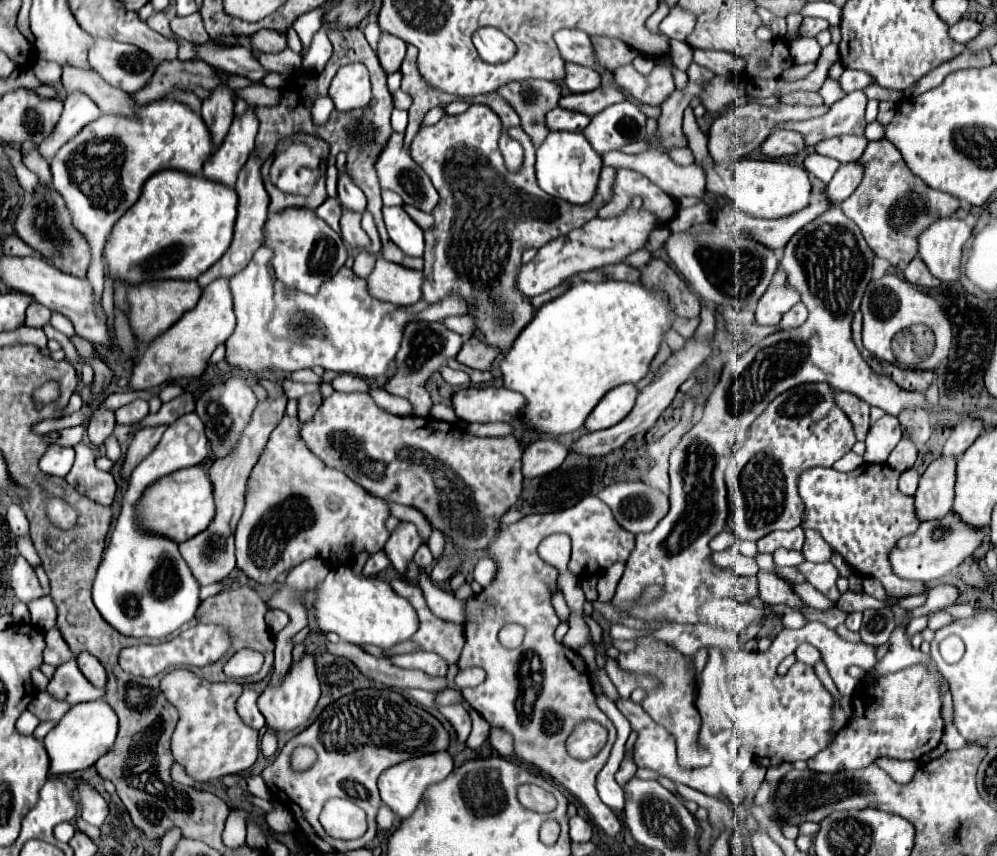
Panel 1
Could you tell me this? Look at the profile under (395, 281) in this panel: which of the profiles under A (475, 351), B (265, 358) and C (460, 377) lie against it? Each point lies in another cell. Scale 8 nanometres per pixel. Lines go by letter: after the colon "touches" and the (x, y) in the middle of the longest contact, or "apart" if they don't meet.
A: apart
B: touches (385, 301)
C: apart

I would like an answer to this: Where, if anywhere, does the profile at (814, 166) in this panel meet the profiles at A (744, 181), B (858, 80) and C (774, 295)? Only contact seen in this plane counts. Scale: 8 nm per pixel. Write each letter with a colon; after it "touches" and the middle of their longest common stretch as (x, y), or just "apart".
A: touches (805, 169)
B: apart
C: apart

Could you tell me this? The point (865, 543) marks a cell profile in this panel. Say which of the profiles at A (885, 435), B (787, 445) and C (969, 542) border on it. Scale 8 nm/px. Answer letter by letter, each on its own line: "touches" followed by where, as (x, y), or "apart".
A: touches (875, 463)
B: touches (799, 493)
C: touches (890, 564)

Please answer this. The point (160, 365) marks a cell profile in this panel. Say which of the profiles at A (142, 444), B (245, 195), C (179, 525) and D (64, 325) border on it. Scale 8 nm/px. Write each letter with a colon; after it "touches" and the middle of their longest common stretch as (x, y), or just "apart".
A: apart
B: touches (215, 279)
C: apart
D: apart

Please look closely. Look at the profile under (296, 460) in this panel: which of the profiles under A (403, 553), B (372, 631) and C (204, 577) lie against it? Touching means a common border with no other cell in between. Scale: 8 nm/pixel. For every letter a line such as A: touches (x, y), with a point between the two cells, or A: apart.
A: touches (386, 540)
B: touches (340, 566)
C: touches (246, 490)

